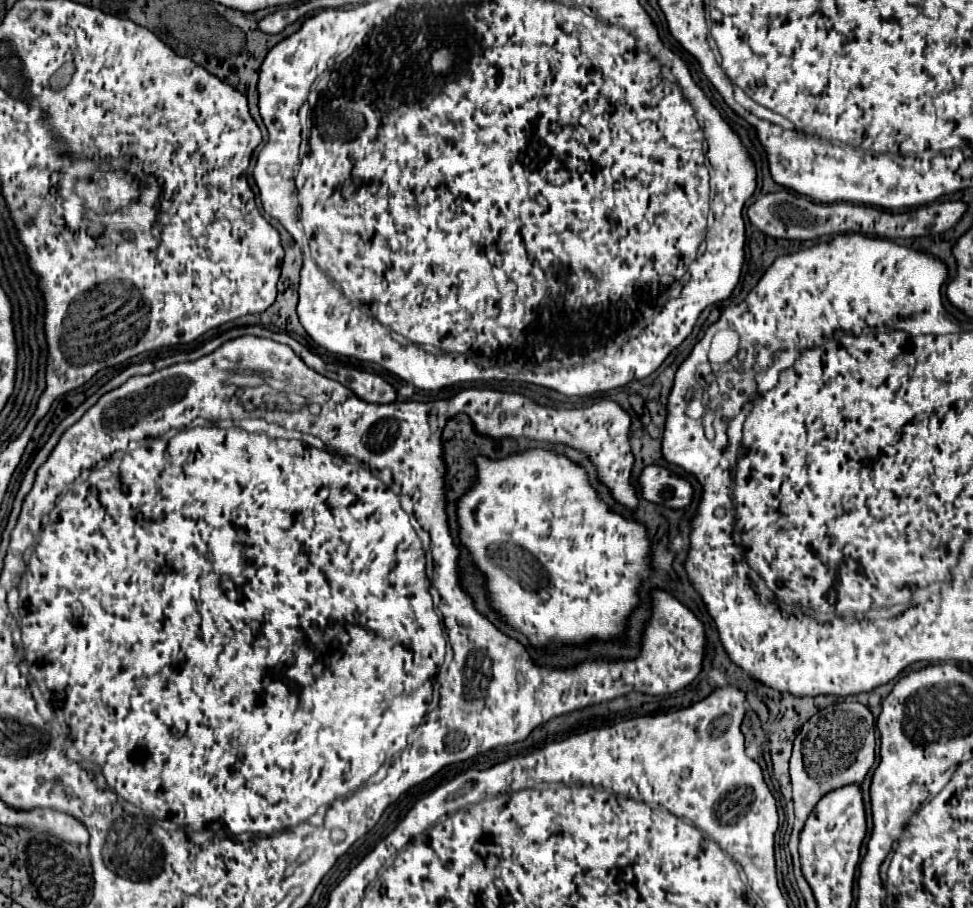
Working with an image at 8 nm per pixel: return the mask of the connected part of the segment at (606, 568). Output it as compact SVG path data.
M527 450L523 454L513 454L513 456L507 456L503 460L489 460L485 456L479 456L479 458L475 458L475 462L477 462L477 468L479 468L479 480L459 500L459 508L457 508L459 526L461 526L459 538L461 538L461 544L471 550L471 556L473 556L475 564L489 578L489 592L491 592L493 608L499 610L513 628L523 632L527 636L529 644L533 644L533 646L583 644L583 642L589 642L593 638L599 638L599 640L617 638L624 642L625 618L629 616L629 612L639 602L637 600L637 586L639 586L643 576L651 574L651 568L649 568L649 546L651 546L651 542L649 542L645 526L637 524L633 518L625 518L621 514L615 516L615 512L611 512L607 508L607 504L599 498L599 494L589 486L583 468L579 468L569 458L559 456L551 450Z

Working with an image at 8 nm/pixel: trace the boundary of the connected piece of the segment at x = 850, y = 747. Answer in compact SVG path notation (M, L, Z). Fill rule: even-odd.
M837 702L811 716L793 742L791 782L795 802L795 826L791 834L791 854L797 852L797 838L817 802L831 790L861 784L875 762L875 728L873 714L859 702Z

